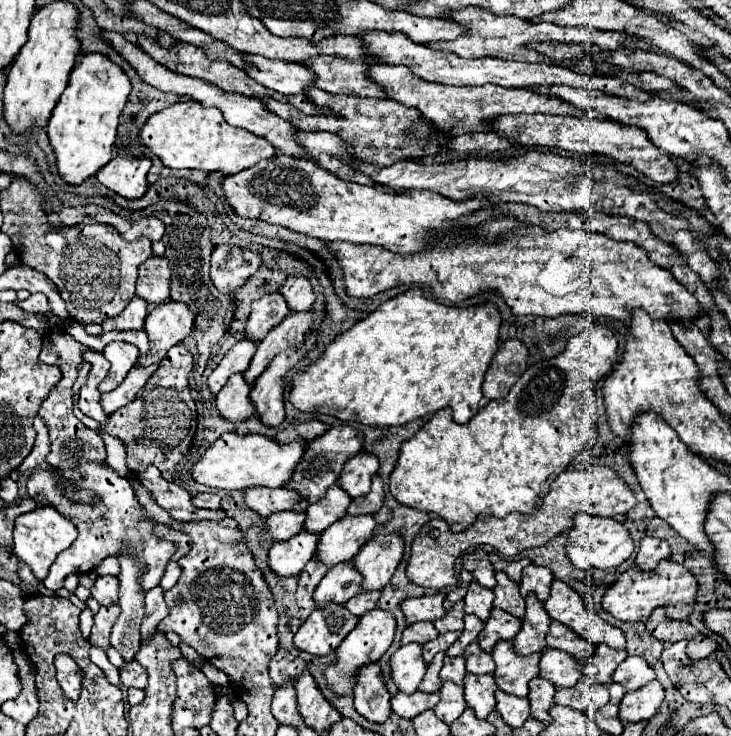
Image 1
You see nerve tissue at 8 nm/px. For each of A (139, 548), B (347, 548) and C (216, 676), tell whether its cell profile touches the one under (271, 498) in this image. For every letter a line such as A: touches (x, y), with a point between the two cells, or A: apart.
A: apart
B: apart
C: apart

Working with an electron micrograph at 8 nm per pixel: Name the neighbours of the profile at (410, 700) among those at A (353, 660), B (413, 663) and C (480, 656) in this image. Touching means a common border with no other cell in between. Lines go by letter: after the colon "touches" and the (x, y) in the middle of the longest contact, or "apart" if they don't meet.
A: apart
B: touches (408, 692)
C: apart

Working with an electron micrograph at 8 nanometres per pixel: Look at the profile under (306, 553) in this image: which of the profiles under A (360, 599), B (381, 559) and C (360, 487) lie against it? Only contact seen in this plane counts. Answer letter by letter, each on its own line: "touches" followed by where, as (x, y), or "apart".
A: apart
B: apart
C: apart

